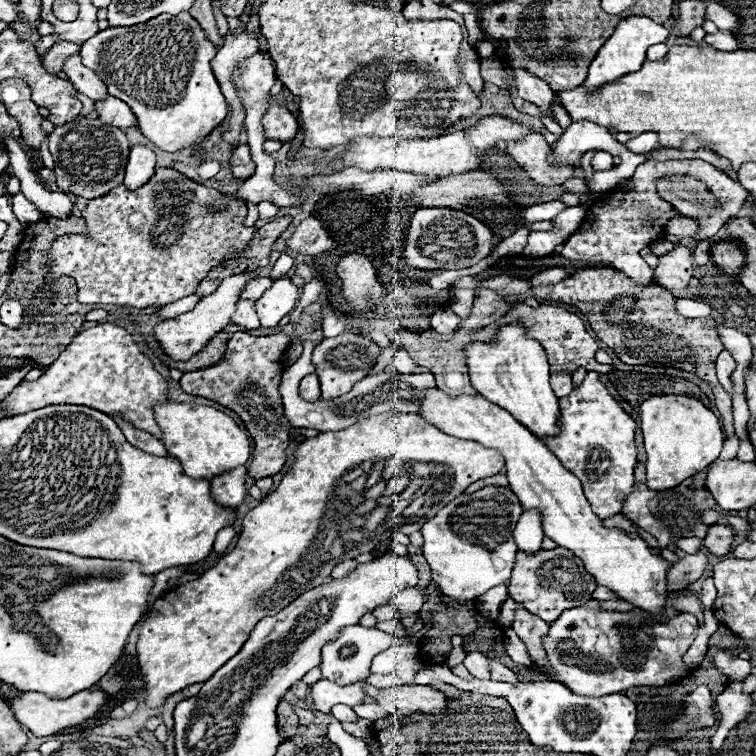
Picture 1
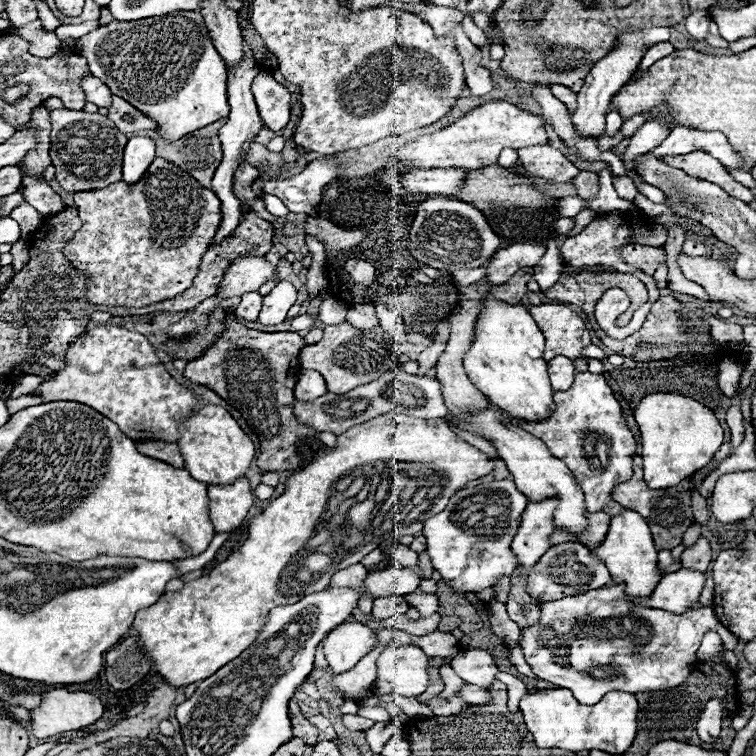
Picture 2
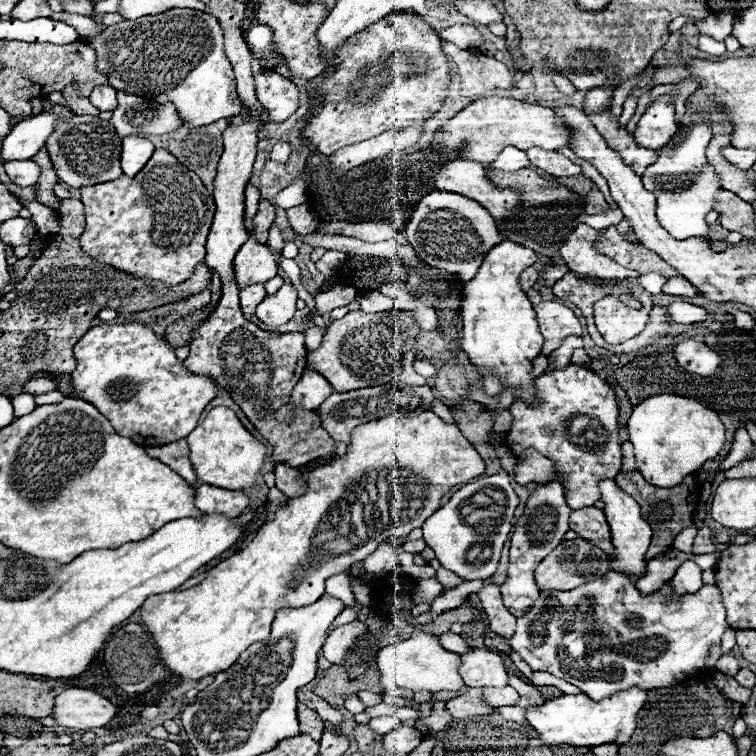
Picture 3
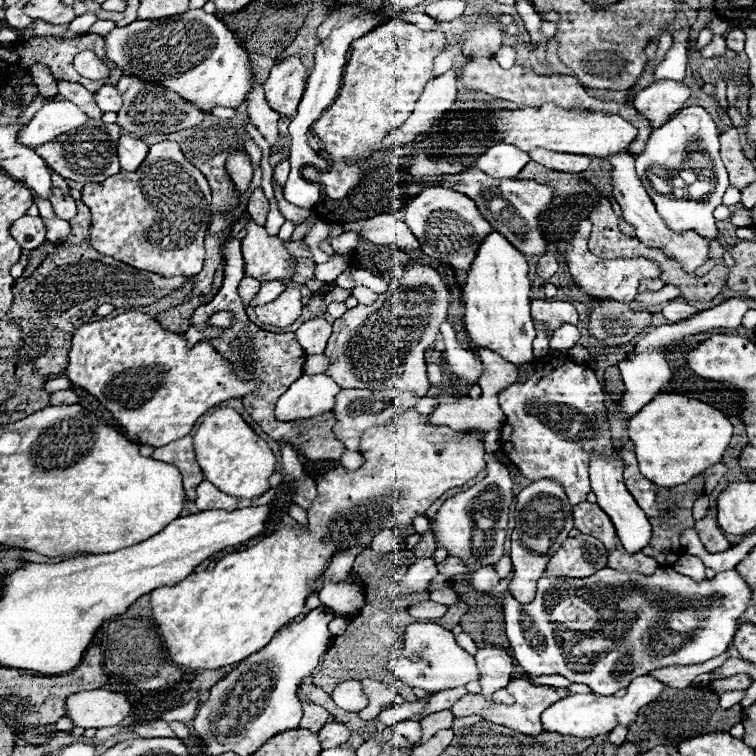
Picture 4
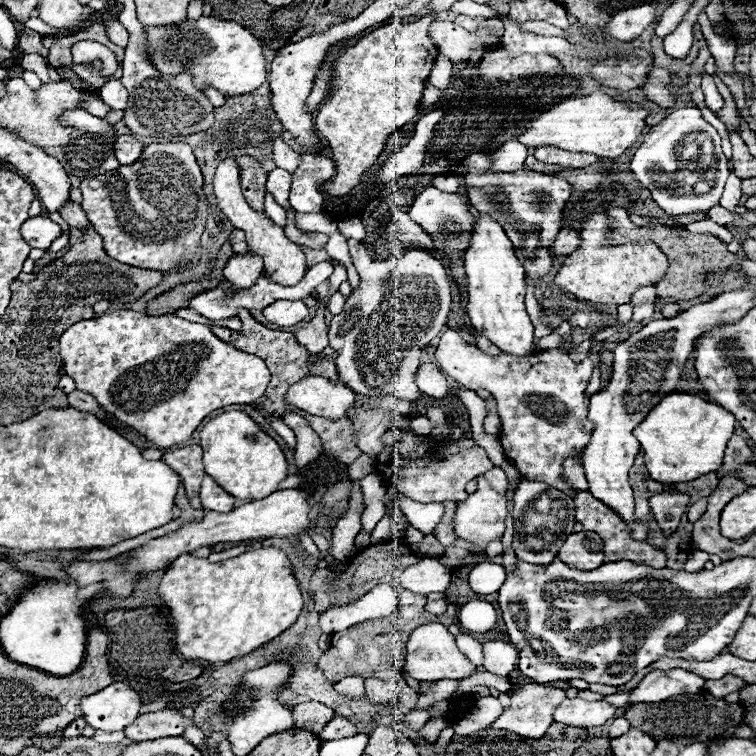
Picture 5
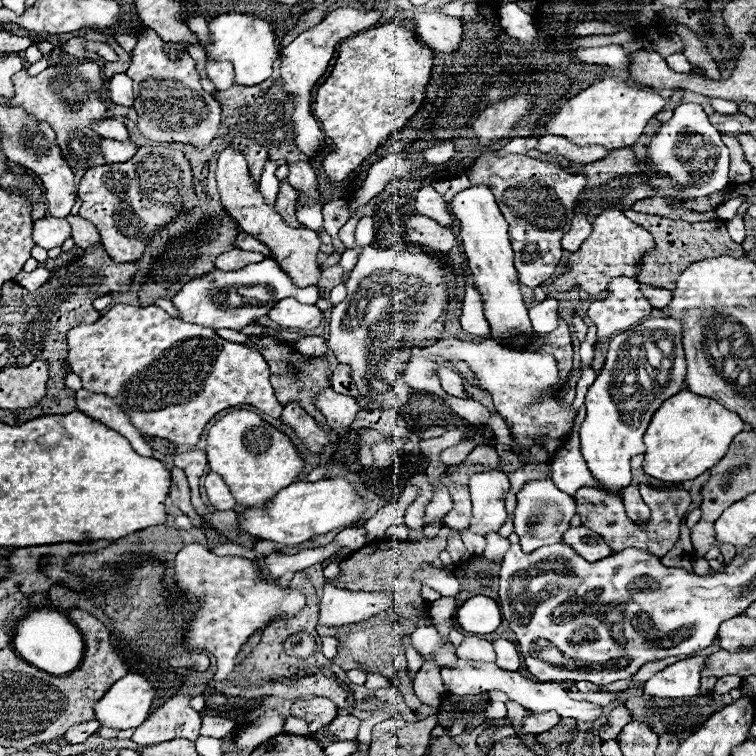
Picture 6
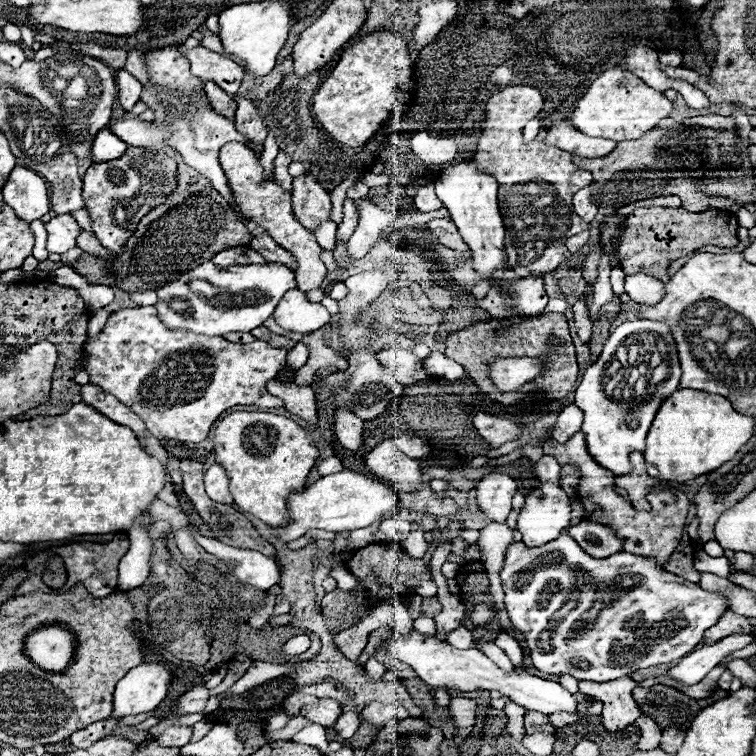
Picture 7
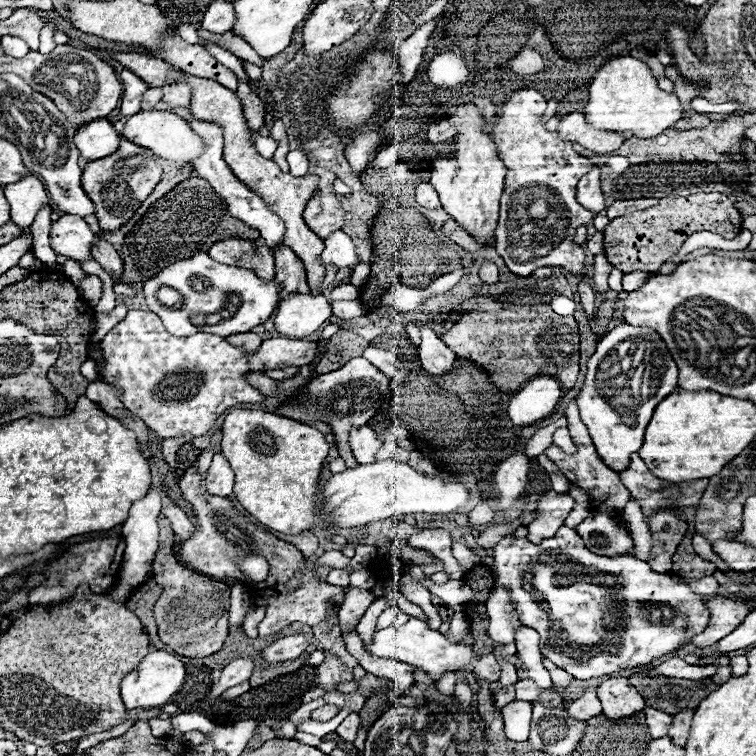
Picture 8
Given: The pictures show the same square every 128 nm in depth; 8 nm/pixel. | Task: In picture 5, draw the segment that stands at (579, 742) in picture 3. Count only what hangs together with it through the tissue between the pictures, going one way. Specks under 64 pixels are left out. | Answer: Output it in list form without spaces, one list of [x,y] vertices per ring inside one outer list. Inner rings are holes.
[[[674,668],[668,672],[654,670],[646,674],[630,692],[628,706],[634,706],[636,702],[662,702],[664,698],[678,694],[696,694],[696,690],[704,688],[704,682],[706,680],[702,676],[682,668]],[[568,698],[558,706],[558,722],[574,728],[596,728],[612,720],[616,710],[616,706],[604,700],[588,702],[582,698]]]

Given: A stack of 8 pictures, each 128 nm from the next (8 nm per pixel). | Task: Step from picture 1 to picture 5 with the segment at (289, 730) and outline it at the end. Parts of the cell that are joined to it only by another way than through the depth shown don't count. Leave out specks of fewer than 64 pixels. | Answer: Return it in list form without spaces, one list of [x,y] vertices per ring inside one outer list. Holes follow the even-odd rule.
[[[306,702],[294,706],[294,718],[296,718],[296,728],[318,734],[334,718],[334,712],[332,708],[320,702]]]

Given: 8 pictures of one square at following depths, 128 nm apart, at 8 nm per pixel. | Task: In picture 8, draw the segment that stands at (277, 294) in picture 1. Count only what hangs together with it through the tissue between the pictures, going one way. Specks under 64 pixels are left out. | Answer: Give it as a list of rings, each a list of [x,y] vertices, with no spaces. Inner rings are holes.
[[[290,294],[278,302],[276,330],[282,336],[304,338],[316,332],[332,316],[326,296]]]

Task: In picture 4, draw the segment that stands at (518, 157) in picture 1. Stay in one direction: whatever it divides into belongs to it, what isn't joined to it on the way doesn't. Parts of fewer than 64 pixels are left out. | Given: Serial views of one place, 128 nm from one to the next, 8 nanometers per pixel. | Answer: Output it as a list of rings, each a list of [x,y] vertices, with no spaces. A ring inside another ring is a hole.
[[[530,150],[528,154],[534,162],[546,166],[548,170],[556,170],[556,172],[578,174],[590,166],[590,158],[582,154],[556,154],[548,150]]]

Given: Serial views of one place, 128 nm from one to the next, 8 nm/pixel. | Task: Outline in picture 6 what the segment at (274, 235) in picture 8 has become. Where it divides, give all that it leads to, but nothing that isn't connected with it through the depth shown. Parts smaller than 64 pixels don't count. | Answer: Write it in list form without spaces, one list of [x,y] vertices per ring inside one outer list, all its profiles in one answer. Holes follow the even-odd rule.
[[[136,26],[136,46],[132,50],[132,62],[126,74],[134,82],[134,110],[138,114],[136,126],[140,134],[154,142],[186,142],[196,144],[196,148],[208,146],[216,138],[220,128],[220,104],[212,94],[204,92],[194,68],[190,54],[182,60],[170,62],[164,54],[164,42],[160,36],[146,28]]]

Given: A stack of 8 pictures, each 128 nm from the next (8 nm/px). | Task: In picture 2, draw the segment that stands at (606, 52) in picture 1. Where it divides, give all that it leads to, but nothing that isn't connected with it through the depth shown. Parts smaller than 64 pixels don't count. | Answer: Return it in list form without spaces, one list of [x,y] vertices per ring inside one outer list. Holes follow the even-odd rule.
[[[654,26],[654,28],[636,28],[636,30],[622,32],[618,36],[616,46],[602,60],[598,60],[592,66],[590,74],[586,76],[586,82],[584,82],[582,90],[578,92],[578,110],[572,116],[572,124],[574,124],[574,130],[576,130],[578,136],[584,136],[584,138],[586,136],[596,136],[596,138],[600,138],[600,126],[604,130],[604,114],[606,114],[606,108],[608,108],[610,100],[614,98],[614,94],[638,70],[644,52],[650,46],[658,44],[658,42],[666,42],[668,38],[670,38],[670,28],[660,28],[660,26]]]

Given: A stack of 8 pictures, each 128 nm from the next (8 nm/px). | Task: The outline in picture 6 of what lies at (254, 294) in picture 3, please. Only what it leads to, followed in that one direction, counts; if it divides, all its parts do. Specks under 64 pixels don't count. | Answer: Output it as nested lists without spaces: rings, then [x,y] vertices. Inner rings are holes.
[[[230,250],[230,252],[220,254],[220,258],[216,258],[216,268],[218,268],[218,270],[226,270],[226,272],[242,270],[244,266],[248,266],[248,264],[256,264],[256,262],[260,262],[260,260],[264,260],[264,258],[266,258],[266,256],[260,254],[260,252]]]

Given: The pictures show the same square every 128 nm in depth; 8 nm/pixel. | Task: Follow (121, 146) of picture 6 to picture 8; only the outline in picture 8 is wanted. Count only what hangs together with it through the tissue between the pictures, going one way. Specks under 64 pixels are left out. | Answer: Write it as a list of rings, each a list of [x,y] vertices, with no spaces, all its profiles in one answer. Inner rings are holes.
[[[100,118],[96,122],[78,128],[74,136],[74,144],[78,146],[84,158],[100,160],[104,156],[110,156],[114,150],[118,150],[120,134],[112,128],[112,124],[106,118]]]

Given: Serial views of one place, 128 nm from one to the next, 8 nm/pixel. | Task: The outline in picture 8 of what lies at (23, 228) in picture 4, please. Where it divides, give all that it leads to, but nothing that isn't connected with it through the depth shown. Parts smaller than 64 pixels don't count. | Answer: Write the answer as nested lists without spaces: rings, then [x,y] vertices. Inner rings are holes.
[[[64,214],[50,228],[50,246],[56,254],[64,254],[72,260],[90,260],[90,244],[100,238],[90,232],[88,224],[74,214]]]

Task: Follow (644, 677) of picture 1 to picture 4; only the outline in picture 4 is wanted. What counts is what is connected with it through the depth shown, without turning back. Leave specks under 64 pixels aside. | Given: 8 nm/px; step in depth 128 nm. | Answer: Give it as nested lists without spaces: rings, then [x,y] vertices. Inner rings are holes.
[[[658,568],[652,576],[636,572],[598,570],[588,578],[540,578],[534,602],[518,604],[506,592],[504,618],[510,648],[518,664],[530,676],[560,674],[574,684],[586,684],[594,694],[612,696],[626,688],[634,678],[648,676],[656,668],[694,666],[722,654],[738,630],[738,616],[750,600],[748,584],[736,570],[718,572],[712,580],[694,582],[672,568]]]

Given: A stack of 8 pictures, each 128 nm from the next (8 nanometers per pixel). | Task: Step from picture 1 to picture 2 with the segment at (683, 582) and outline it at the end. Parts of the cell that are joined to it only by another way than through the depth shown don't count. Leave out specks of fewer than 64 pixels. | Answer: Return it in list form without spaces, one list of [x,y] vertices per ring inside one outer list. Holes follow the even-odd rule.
[[[700,536],[698,542],[690,548],[686,548],[680,556],[680,562],[684,568],[698,570],[698,572],[706,572],[710,560],[712,560],[712,550],[710,550],[708,538],[704,538],[704,536]]]

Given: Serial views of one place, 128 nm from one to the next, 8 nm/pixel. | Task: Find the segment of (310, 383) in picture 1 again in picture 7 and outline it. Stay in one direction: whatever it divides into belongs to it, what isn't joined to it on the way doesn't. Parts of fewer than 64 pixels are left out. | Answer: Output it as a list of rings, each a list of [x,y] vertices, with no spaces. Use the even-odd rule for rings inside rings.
[[[334,410],[334,432],[338,442],[352,452],[360,452],[362,448],[362,420],[348,410]]]

